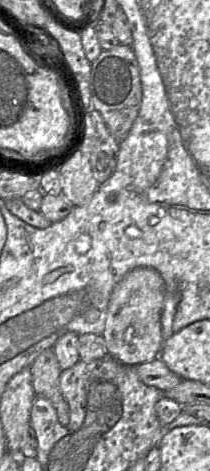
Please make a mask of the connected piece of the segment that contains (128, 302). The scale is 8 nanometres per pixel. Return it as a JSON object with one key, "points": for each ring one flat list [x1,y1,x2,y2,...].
{"points":[[151,267,134,268,116,284,102,333,109,356,127,366,138,366,159,357,164,344,161,314,165,295,166,284,161,274]]}

